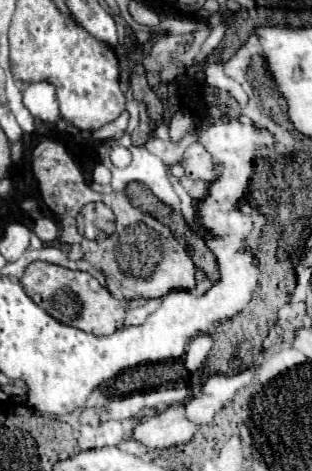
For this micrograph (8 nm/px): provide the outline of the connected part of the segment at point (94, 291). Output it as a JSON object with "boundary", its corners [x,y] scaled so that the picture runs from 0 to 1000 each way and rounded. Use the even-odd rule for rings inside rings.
{"boundary":[[[112,554],[80,571],[80,584],[67,592],[67,605],[80,622],[170,677],[189,686],[208,686],[221,694],[260,699],[292,711],[356,711],[381,694],[394,694],[401,682],[401,656],[407,643],[369,635],[343,609],[330,609],[298,584],[266,575],[228,575],[196,563]]]}

